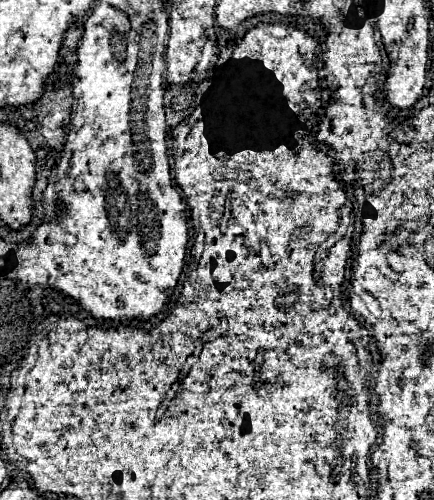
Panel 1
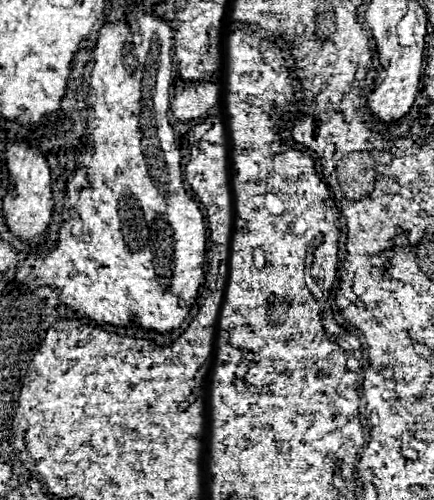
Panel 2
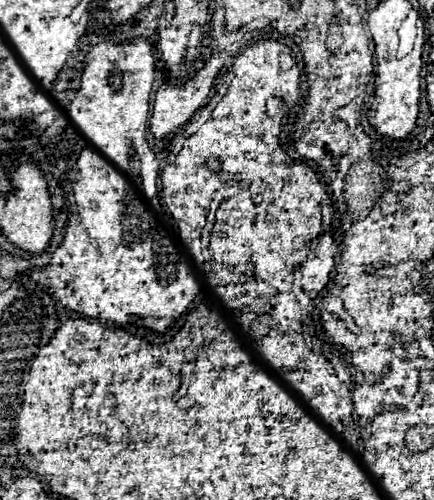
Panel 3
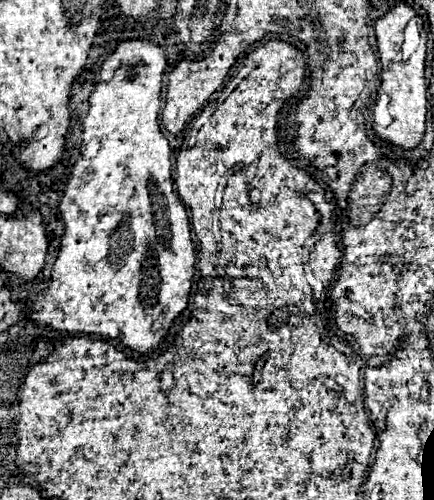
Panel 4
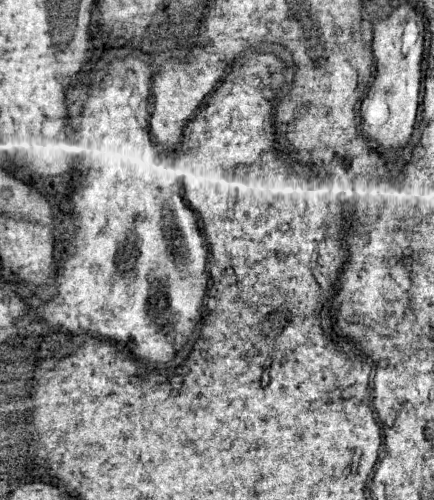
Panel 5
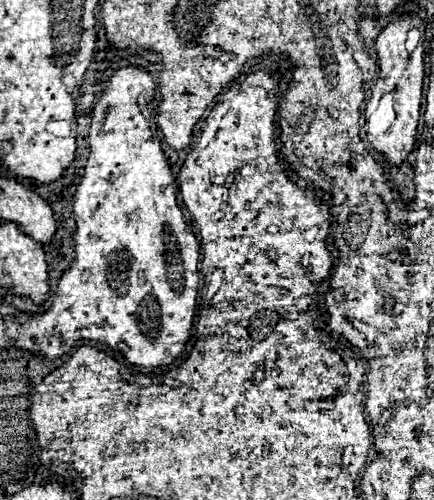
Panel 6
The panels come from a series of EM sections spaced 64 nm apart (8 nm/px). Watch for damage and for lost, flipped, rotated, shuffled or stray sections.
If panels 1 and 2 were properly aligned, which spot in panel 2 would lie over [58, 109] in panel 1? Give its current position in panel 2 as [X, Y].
[70, 111]

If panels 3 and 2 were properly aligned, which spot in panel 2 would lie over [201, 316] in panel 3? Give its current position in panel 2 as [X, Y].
[200, 336]

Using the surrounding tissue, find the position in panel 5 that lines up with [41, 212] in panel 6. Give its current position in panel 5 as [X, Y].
[49, 213]

